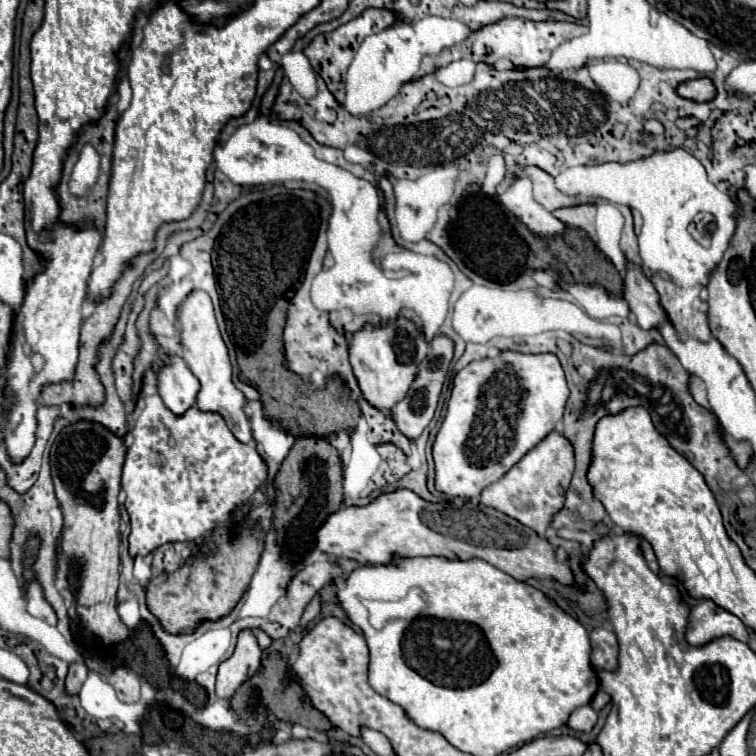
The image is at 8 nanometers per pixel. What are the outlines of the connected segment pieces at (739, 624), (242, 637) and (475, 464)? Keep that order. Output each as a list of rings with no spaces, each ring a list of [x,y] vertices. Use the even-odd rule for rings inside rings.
[[[700,601],[692,607],[690,625],[686,631],[686,639],[690,645],[704,645],[714,637],[732,635],[738,641],[748,643],[750,629],[746,629],[740,617],[734,613],[726,613],[726,609],[718,609],[714,601]]]
[[[242,629],[238,633],[238,643],[234,653],[220,663],[218,677],[216,677],[216,695],[220,699],[230,699],[234,691],[244,683],[248,677],[256,673],[260,667],[262,649],[258,647],[256,635],[250,629]]]
[[[500,351],[498,357],[484,357],[472,361],[454,377],[452,395],[448,401],[448,411],[444,423],[434,439],[432,455],[436,467],[436,489],[446,495],[476,497],[484,487],[498,481],[512,465],[516,465],[534,445],[538,445],[564,415],[564,405],[568,401],[568,385],[562,373],[562,365],[554,353],[520,353],[520,351]]]

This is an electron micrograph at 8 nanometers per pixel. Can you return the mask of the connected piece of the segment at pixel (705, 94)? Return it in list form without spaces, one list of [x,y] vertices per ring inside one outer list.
[[[698,77],[698,79],[692,79],[692,81],[680,83],[676,93],[684,99],[702,103],[702,101],[712,101],[716,97],[716,87],[708,77]]]

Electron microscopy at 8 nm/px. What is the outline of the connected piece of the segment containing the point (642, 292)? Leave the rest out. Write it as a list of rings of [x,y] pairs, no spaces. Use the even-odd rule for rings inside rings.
[[[632,263],[626,265],[622,295],[630,305],[630,311],[636,315],[636,321],[642,329],[652,329],[662,325],[666,313],[660,307],[658,293],[650,283],[650,279],[642,273],[642,269],[634,267]]]

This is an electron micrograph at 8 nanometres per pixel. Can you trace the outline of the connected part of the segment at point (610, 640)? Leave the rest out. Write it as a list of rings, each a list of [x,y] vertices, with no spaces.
[[[596,627],[590,633],[592,641],[592,665],[596,669],[616,669],[616,657],[618,657],[618,641],[616,635],[608,627]]]

